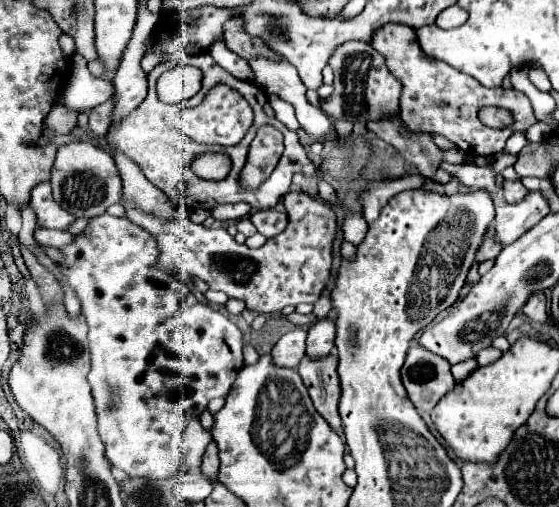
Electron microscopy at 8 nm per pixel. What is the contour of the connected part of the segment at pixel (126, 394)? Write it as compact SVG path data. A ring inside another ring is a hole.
M110 214L96 216L88 222L86 230L70 244L62 246L60 252L64 256L58 262L60 278L76 292L82 304L82 316L90 328L88 342L92 370L88 382L98 416L98 434L106 446L106 458L126 476L146 478L152 486L193 471L182 468L186 462L184 428L190 420L187 418L198 416L212 398L230 392L238 370L244 366L242 332L224 314L200 304L188 286L174 274L164 272L158 264L160 250L156 238L128 218L116 218ZM170 446L178 448L182 454L179 470Z

